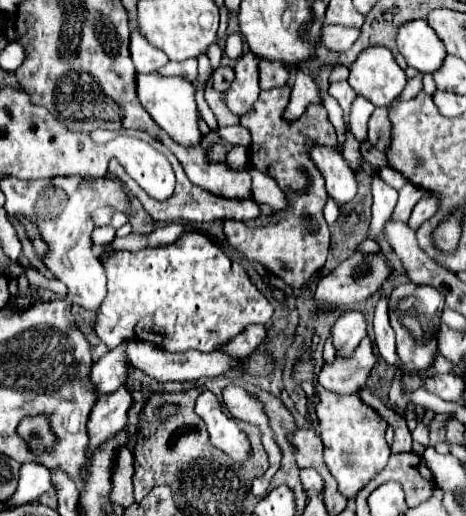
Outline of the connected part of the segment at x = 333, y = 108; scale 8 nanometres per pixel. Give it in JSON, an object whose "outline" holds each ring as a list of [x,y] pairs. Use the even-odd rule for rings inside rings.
{"outline":[[[322,92],[322,98],[324,98],[324,104],[326,104],[328,116],[330,116],[330,120],[334,122],[334,128],[338,139],[337,149],[341,153],[345,141],[344,114],[342,114],[342,108],[340,108],[340,104],[338,104],[334,98],[328,96],[328,92]]]}

